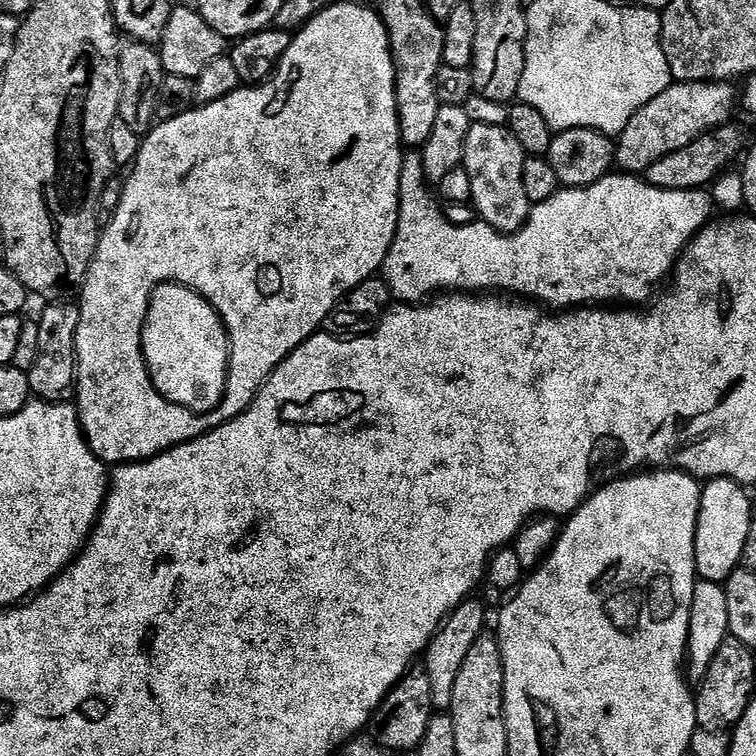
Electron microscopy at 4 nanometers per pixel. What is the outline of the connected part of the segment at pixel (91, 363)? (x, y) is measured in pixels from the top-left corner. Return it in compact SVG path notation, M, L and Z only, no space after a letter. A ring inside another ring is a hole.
M333 2L328 8L323 8L321 12L314 17L309 24L304 25L289 39L288 49L284 51L284 57L280 59L280 65L276 67L272 77L264 81L262 84L255 86L241 86L235 92L231 92L226 98L222 98L218 102L210 102L193 106L188 111L181 114L173 120L166 120L157 123L152 131L143 137L140 145L140 153L136 155L135 164L131 165L129 176L124 180L124 193L122 194L122 202L118 206L118 210L112 216L112 221L100 233L100 243L96 245L96 256L92 259L92 265L88 268L88 276L84 280L84 286L78 296L78 307L80 310L80 321L78 322L78 338L76 339L76 398L74 407L80 413L80 427L84 429L84 437L88 440L92 452L98 459L104 461L108 466L119 466L121 464L135 464L142 460L150 460L153 456L161 456L163 452L169 452L171 448L176 448L180 444L188 444L191 440L196 440L200 436L205 436L207 432L219 426L219 424L227 424L228 421L238 418L246 409L254 402L254 398L260 393L260 388L274 374L276 367L284 361L294 350L298 350L298 346L302 346L302 342L306 342L311 336L321 331L326 314L330 314L330 310L334 310L334 306L342 299L347 292L354 290L354 286L358 286L362 282L373 279L383 269L384 259L388 257L390 246L394 242L394 234L398 230L398 210L400 209L400 175L402 174L402 162L404 161L405 149L402 147L400 138L400 119L398 118L398 110L396 109L396 67L392 61L392 51L390 50L390 42L388 41L388 31L384 23L380 20L380 13L375 7L367 8L364 4L340 4ZM164 283L178 283L184 287L190 287L202 298L212 304L214 310L220 315L221 322L224 323L225 330L228 332L229 342L231 344L231 355L234 357L234 367L230 372L230 383L224 392L224 400L216 409L204 415L196 415L190 409L184 408L182 405L174 405L164 397L158 389L152 384L151 374L148 373L147 362L144 361L143 346L141 340L143 338L143 324L147 316L148 303L151 300L151 292L156 287Z

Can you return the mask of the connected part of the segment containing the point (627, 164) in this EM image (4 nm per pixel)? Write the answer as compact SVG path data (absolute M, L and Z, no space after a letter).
M689 80L673 82L658 98L646 102L630 118L626 130L622 130L615 141L615 167L624 174L644 174L658 158L690 146L702 134L721 128L733 119L732 111L738 108L738 88L732 82L709 82L706 80Z

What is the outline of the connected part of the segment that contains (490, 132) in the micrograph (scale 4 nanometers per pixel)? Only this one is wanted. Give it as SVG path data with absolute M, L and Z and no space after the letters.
M472 124L468 135L466 135L464 161L462 167L466 174L470 174L470 190L472 198L471 207L476 207L476 212L483 223L499 232L516 232L528 220L532 212L531 202L526 198L526 185L522 183L522 166L526 159L526 153L522 146L518 146L518 138L506 126L482 126Z

